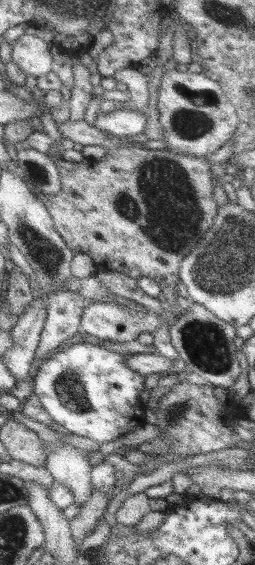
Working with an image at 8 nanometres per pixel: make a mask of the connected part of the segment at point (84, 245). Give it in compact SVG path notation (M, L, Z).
M116 146L108 148L106 154L100 160L92 160L85 158L80 163L64 161L61 157L55 160L58 166L59 174L61 175L61 188L57 194L40 195L44 200L45 206L48 208L50 217L53 219L54 230L63 238L64 243L73 251L74 254L85 253L89 255L98 266L99 269L107 271L117 271L126 274L128 277L137 280L140 277L150 277L154 279L161 287L161 293L164 293L166 301L170 305L177 303L179 280L179 267L181 261L186 257L186 254L196 245L201 242L201 238L205 236L208 229L212 228L219 205L212 196L213 175L212 166L208 163L208 158L188 157L184 154L172 153L168 150L152 150L140 148L140 146Z

